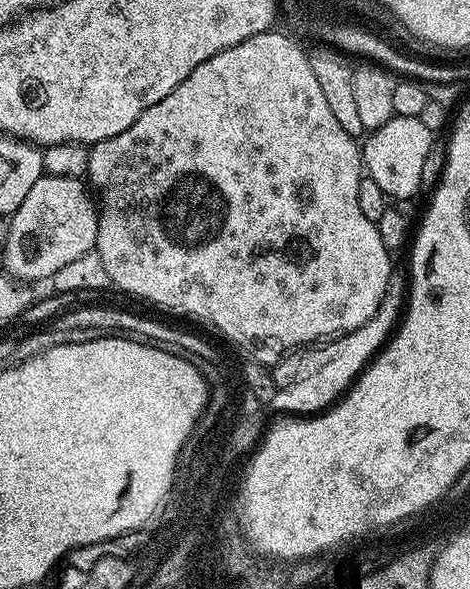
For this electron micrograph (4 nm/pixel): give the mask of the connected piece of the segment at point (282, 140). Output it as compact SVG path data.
M270 30L255 34L235 46L207 58L207 62L195 66L195 70L191 70L191 74L187 74L187 78L183 78L183 82L179 82L179 86L175 86L175 90L171 90L171 94L167 94L167 98L163 98L163 102L145 108L143 114L139 114L139 118L135 118L135 122L131 122L131 126L127 126L127 130L123 130L123 134L115 134L115 138L107 138L103 142L92 145L89 148L89 171L87 173L88 183L95 189L95 196L99 201L97 214L99 234L97 235L95 250L99 254L99 258L103 258L103 266L107 269L110 285L114 289L117 287L119 291L126 292L129 296L138 296L141 300L150 300L151 303L158 304L159 307L166 308L169 312L182 312L187 318L195 318L198 315L209 316L210 320L215 320L217 324L229 332L230 336L234 336L234 339L241 340L241 343L250 344L251 354L258 363L264 366L272 366L271 364L275 363L284 352L289 352L292 348L299 347L300 344L309 346L322 338L338 337L342 333L355 331L357 327L363 326L379 309L384 291L387 290L388 278L395 270L395 264L389 257L392 256L391 249L383 242L376 223L371 218L366 218L363 215L363 210L359 210L359 182L363 178L363 161L358 141L351 134L347 134L347 130L343 130L343 126L339 126L339 122L335 122L335 118L331 114L331 106L327 106L327 97L323 95L323 89L319 86L319 81L316 80L309 65L309 52L306 49L301 49L291 37L284 36L283 33L277 31Z

